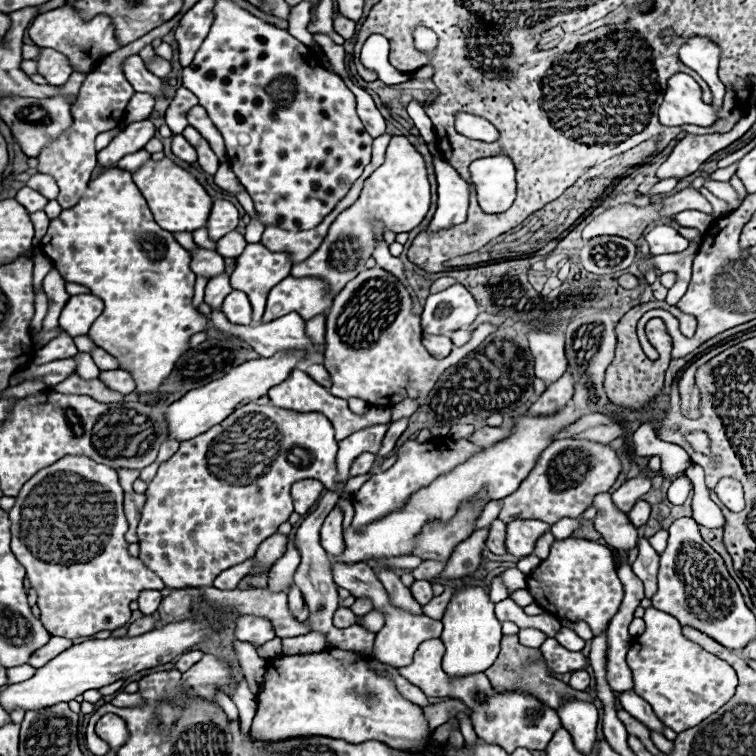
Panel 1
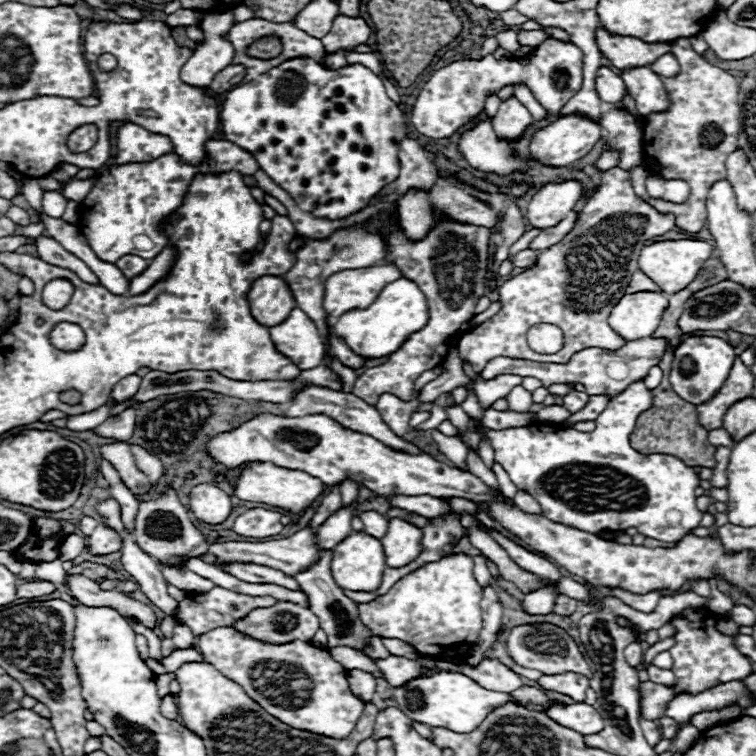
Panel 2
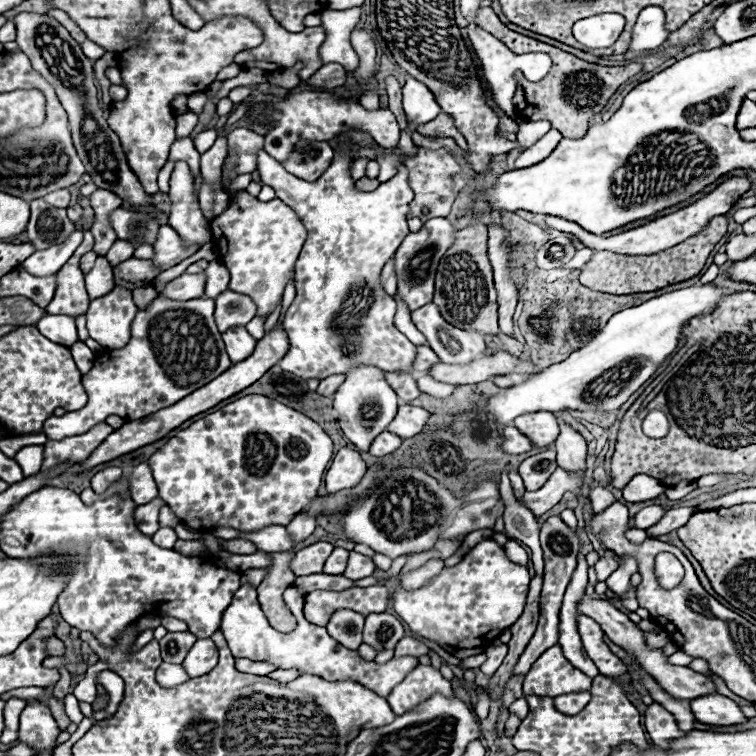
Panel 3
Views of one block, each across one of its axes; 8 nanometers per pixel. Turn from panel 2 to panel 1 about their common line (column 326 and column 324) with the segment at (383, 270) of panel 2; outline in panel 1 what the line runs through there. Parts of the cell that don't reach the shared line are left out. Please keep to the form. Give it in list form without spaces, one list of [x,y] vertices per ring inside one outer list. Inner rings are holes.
[[[288,276],[270,290],[262,320],[280,318],[282,314],[290,312],[298,312],[302,318],[310,320],[318,314],[326,314],[332,306],[332,300],[334,294],[330,294],[330,286],[322,282],[322,278]]]

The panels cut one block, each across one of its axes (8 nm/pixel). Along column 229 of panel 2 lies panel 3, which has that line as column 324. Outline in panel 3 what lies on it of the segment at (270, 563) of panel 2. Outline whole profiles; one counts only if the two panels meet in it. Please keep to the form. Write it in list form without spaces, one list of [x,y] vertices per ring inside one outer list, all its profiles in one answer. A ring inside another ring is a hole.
[[[318,542],[318,544],[312,544],[308,548],[302,548],[296,552],[294,560],[290,562],[290,568],[296,576],[322,572],[322,566],[332,550],[334,550],[334,546],[328,542]]]

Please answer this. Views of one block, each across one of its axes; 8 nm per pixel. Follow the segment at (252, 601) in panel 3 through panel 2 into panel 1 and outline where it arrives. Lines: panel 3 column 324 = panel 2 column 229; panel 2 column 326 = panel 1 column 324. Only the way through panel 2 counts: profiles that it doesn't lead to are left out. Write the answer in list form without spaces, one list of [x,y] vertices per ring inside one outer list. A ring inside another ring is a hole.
[[[328,650],[318,654],[294,654],[294,656],[276,656],[268,660],[266,666],[266,686],[262,694],[258,694],[258,710],[256,718],[252,722],[250,738],[262,746],[268,746],[272,742],[290,740],[298,736],[326,736],[326,738],[338,738],[346,742],[364,742],[364,740],[380,740],[388,746],[402,748],[402,750],[414,750],[416,744],[428,734],[426,720],[422,716],[422,710],[404,700],[394,682],[380,678],[374,670],[368,666],[368,658],[358,652],[348,650],[336,650],[336,656]]]

